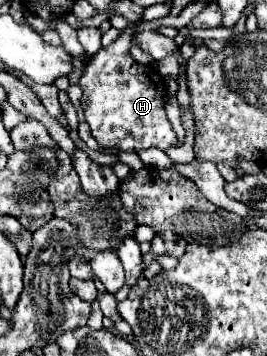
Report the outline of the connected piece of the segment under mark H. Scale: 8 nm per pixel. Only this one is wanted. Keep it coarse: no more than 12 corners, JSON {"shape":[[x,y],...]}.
{"shape":[[137,23],[85,67],[101,147],[171,147],[165,83],[129,49]]}

